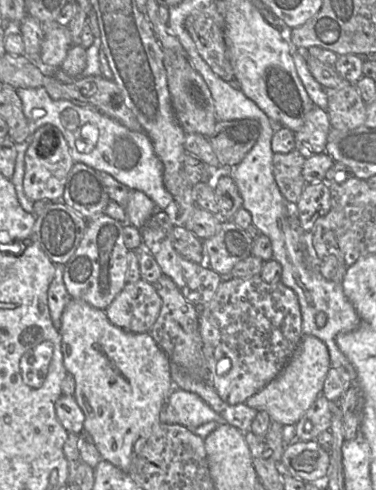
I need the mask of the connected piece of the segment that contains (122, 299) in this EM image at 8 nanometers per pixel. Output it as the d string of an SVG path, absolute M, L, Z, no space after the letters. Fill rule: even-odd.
M139 279L128 282L105 309L116 326L134 333L150 332L162 306L162 299L153 284Z

